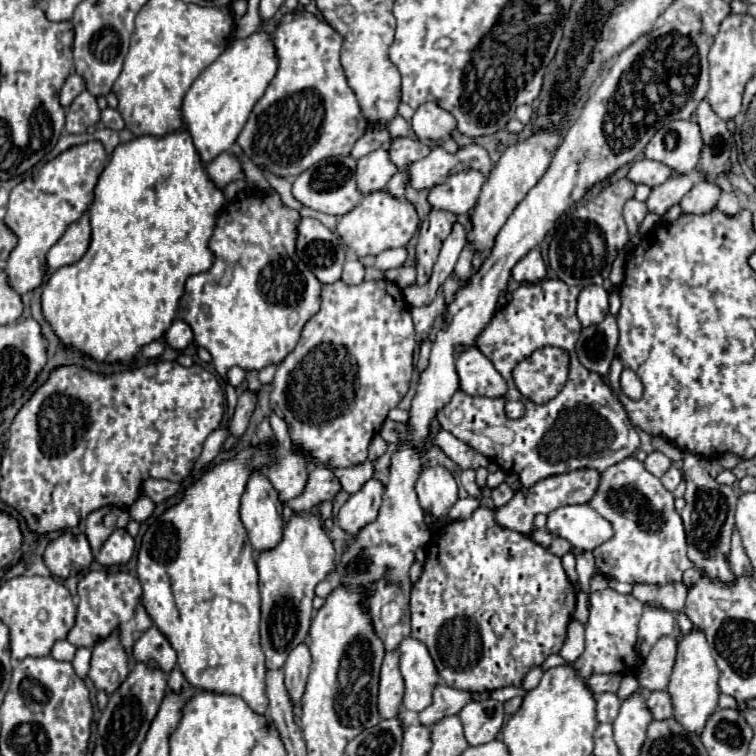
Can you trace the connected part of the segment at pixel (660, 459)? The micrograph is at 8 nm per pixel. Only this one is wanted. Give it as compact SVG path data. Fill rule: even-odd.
M654 450L652 454L648 454L648 458L646 458L646 462L644 462L644 466L646 466L646 470L648 472L652 472L654 476L662 476L670 466L672 466L672 460L668 458L668 456L664 456L662 452L658 452L658 450Z

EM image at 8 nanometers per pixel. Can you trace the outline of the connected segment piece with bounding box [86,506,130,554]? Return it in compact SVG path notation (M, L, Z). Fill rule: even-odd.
M104 506L86 516L86 536L94 554L100 552L102 544L116 528L126 528L130 514L126 508L118 506Z

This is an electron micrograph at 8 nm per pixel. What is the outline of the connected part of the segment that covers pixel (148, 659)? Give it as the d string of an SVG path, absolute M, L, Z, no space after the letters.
M152 626L150 630L146 630L142 634L142 638L136 642L132 654L138 662L158 666L164 672L170 672L176 666L176 650L172 648L168 638L156 626Z

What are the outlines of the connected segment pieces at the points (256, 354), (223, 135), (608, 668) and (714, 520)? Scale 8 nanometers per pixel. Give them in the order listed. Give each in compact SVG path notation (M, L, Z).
M274 188L264 190L262 196L260 196L260 194L250 194L250 196L246 196L244 200L238 200L238 202L226 206L226 208L220 212L220 216L218 216L218 224L216 224L214 234L212 234L212 238L210 238L210 250L216 254L216 260L214 260L212 268L210 268L208 272L190 276L188 282L186 282L186 290L184 290L184 296L182 296L182 300L180 300L180 308L178 308L178 316L180 316L182 320L186 320L186 322L192 326L192 330L194 330L194 342L196 342L198 346L206 348L206 350L212 354L214 368L216 368L216 372L220 374L224 381L226 381L230 366L240 366L240 368L244 368L244 370L252 370L252 368L262 370L262 368L268 366L268 364L278 364L278 362L282 362L284 356L286 356L288 352L292 352L294 346L296 346L296 342L300 340L300 332L302 332L304 324L306 324L306 322L318 312L318 308L320 308L320 290L322 290L322 284L320 284L318 278L306 268L306 264L296 256L296 238L298 238L296 226L298 226L298 222L300 222L300 212L288 208L286 204L282 204L282 200L280 200L280 196L278 196L278 192L276 192Z
M258 30L242 40L232 40L228 48L210 64L192 84L184 98L184 126L194 138L194 146L204 164L214 160L218 152L228 152L244 128L254 104L266 92L278 68L278 56L272 36Z
M604 588L592 592L590 596L590 618L586 624L586 648L582 656L574 662L574 668L582 678L590 678L594 672L618 672L618 674L634 674L640 658L634 650L638 636L638 620L642 616L644 604L634 600L630 594L620 594L612 588Z
M686 454L684 458L686 506L680 512L680 516L686 530L688 558L700 570L704 578L714 580L714 582L724 582L730 586L736 582L736 576L728 564L728 556L730 556L730 534L734 528L734 510L736 510L738 494L734 492L734 488L718 484L704 466L706 466L706 458L696 456L696 454Z

